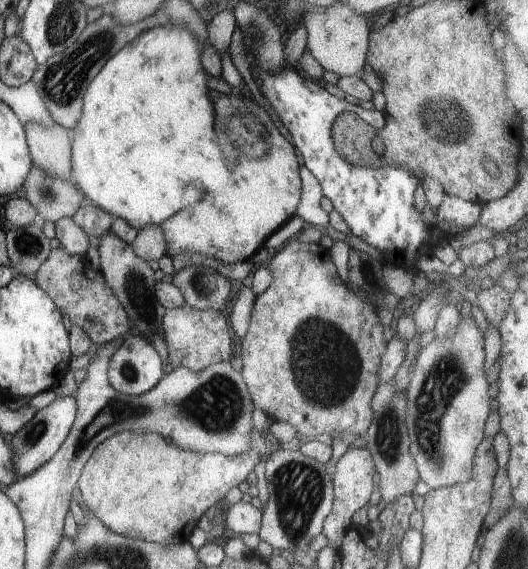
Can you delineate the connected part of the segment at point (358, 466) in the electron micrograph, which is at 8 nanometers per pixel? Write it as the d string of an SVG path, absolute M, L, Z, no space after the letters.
M365 446L347 449L337 460L332 475L332 507L322 524L321 533L327 539L328 545L337 551L346 530L351 526L351 516L369 500L369 494L374 488L374 462L370 450Z

